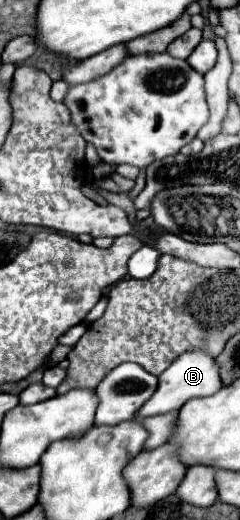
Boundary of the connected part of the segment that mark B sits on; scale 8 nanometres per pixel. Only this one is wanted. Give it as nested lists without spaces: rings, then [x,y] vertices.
[[[202,351],[182,353],[182,357],[178,357],[158,377],[158,389],[156,389],[154,397],[150,397],[150,401],[146,401],[146,405],[142,405],[142,409],[138,409],[138,413],[134,415],[134,419],[136,421],[142,421],[142,419],[152,417],[152,415],[164,415],[164,413],[170,413],[170,411],[178,411],[186,401],[190,401],[194,397],[214,395],[220,387],[222,387],[222,383],[220,383],[218,365],[216,365],[214,357],[210,357],[210,355],[202,353]]]

